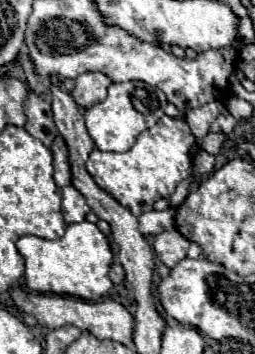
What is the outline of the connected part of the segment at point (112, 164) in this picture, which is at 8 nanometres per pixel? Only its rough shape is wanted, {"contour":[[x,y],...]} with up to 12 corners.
{"contour":[[162,116],[128,152],[86,168],[134,216],[190,176],[196,138]]}

